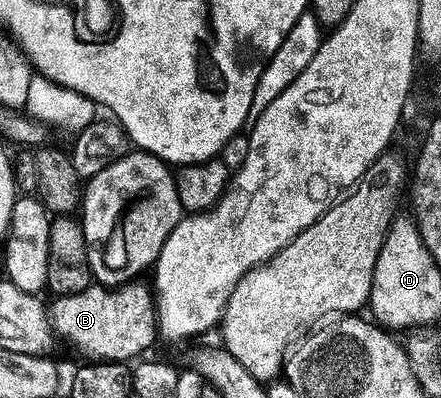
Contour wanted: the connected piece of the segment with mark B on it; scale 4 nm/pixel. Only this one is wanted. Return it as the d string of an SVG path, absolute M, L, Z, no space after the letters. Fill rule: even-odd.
M97 283L88 291L71 297L59 297L49 310L55 334L74 345L92 363L127 364L141 358L159 340L156 294L149 284L131 283L120 289L107 289Z

